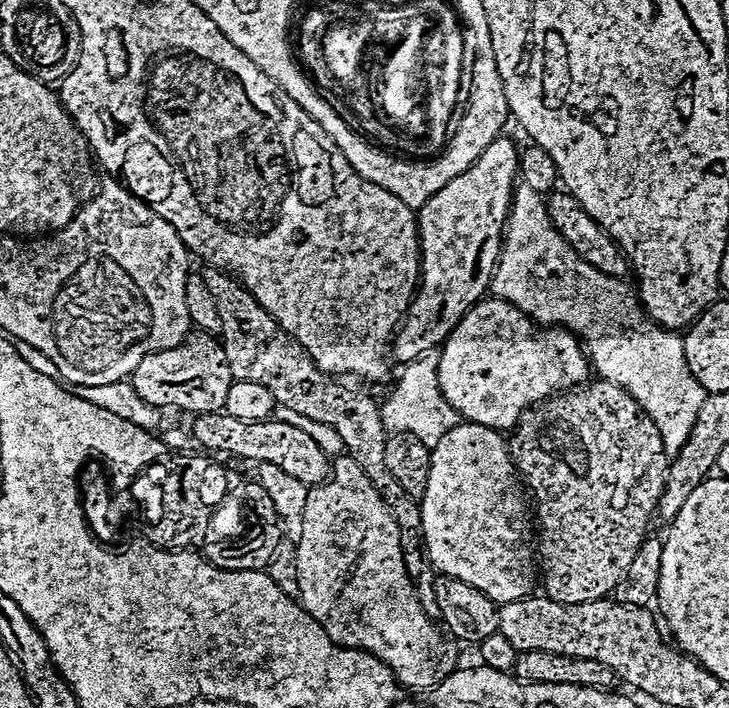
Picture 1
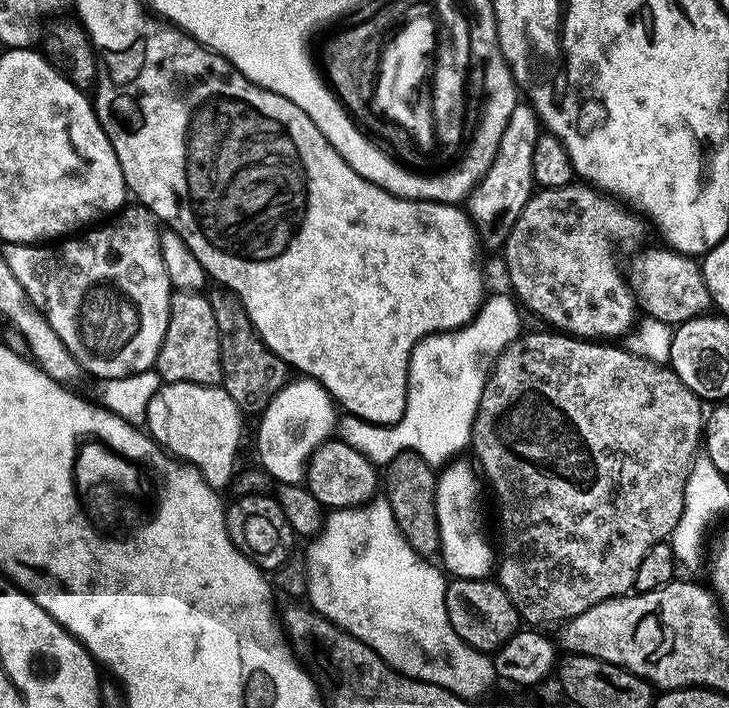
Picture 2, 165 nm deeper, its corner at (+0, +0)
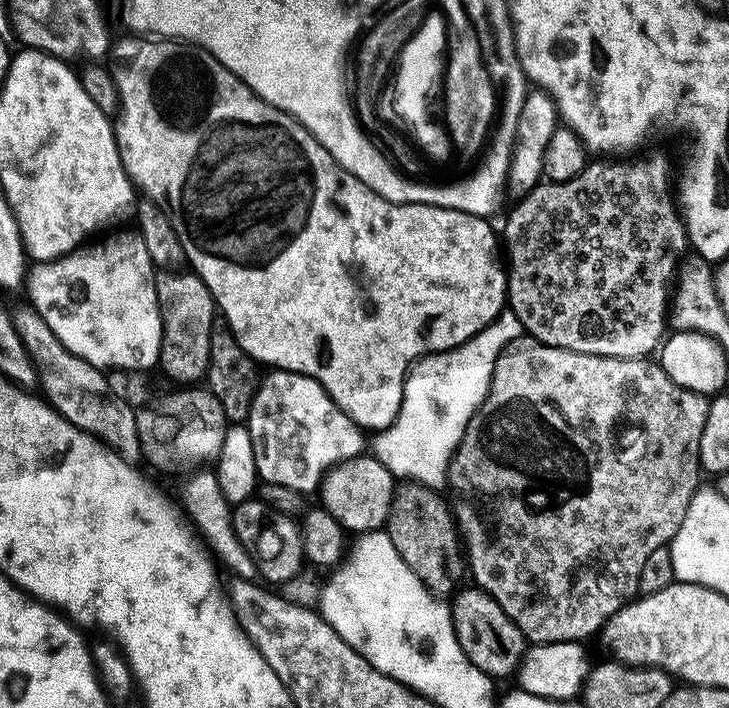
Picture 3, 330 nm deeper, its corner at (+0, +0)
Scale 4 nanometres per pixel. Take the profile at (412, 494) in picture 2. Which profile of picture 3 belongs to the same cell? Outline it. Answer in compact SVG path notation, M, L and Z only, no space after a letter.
M415 482L401 485L393 491L392 505L388 511L386 531L390 542L394 542L394 550L402 554L402 562L414 570L433 596L451 597L457 587L456 575L460 572L460 564L462 568L462 544L458 539L453 509L435 488Z

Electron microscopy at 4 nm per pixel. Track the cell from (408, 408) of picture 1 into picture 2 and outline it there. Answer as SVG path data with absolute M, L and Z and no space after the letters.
M507 291L505 292L496 292L489 300L487 297L477 308L476 315L461 328L454 328L450 332L436 332L432 336L423 336L412 347L412 354L408 358L406 406L404 416L398 423L381 427L379 430L370 430L367 420L344 414L341 415L341 420L340 417L338 420L339 440L346 442L346 446L352 446L354 450L358 450L367 460L371 460L377 466L389 464L402 451L417 452L426 463L433 466L443 465L463 453L460 451L469 447L472 438L472 423L486 395L490 369L496 357L522 332L520 316L516 313L517 303Z

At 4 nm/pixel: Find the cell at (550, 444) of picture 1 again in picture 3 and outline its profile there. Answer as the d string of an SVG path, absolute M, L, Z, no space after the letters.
M521 334L517 340L512 340L500 352L500 357L494 362L494 370L492 371L492 381L488 387L486 398L478 406L478 410L470 418L470 422L466 426L466 430L462 434L459 446L452 458L448 461L448 477L446 479L447 487L456 488L457 504L454 504L454 519L458 525L459 535L462 537L463 547L466 549L466 564L472 567L472 576L475 587L480 588L486 594L490 594L490 598L494 598L494 602L498 602L498 606L502 606L502 610L514 622L514 626L518 626L518 630L523 634L525 641L529 645L538 644L557 644L558 642L587 641L587 636L592 636L601 631L609 618L629 603L640 592L638 586L638 578L642 578L642 565L646 562L646 558L653 550L658 550L665 546L671 545L672 539L676 536L678 526L682 526L682 518L686 518L686 510L690 506L692 496L701 487L700 476L702 477L702 469L700 466L700 447L702 446L702 430L706 426L706 414L708 413L707 395L695 392L694 390L686 390L682 386L678 386L666 374L666 370L660 367L659 363L652 358L641 358L638 360L627 360L626 358L614 358L613 356L591 356L590 354L582 354L574 350L562 350L554 346L546 346L542 342L538 342L532 336Z

